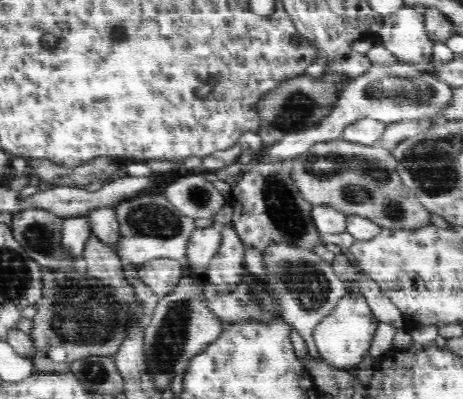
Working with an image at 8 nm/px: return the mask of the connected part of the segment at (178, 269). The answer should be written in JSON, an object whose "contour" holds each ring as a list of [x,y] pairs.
{"contour":[[[170,257],[155,258],[137,267],[138,280],[148,285],[159,298],[173,291],[186,270],[186,265]]]}

